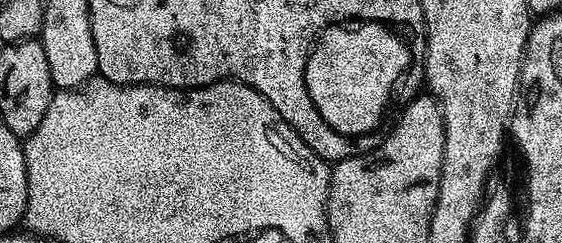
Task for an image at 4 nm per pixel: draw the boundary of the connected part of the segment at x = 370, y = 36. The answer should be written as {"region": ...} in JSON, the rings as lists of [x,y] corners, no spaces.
{"region":[[[336,23],[320,30],[320,33],[316,36],[312,49],[308,52],[304,62],[304,85],[311,101],[318,109],[319,114],[322,115],[324,121],[329,123],[330,126],[333,126],[333,128],[339,132],[344,132],[346,129],[364,129],[369,133],[373,131],[371,128],[371,121],[378,121],[375,118],[375,113],[378,113],[379,105],[383,105],[383,97],[387,97],[387,85],[391,85],[391,81],[395,80],[395,73],[399,73],[399,65],[409,65],[410,61],[411,55],[409,49],[399,49],[398,40],[395,40],[389,32],[383,32],[383,29],[367,27],[364,23],[357,23],[351,26],[347,26],[343,23]]]}

